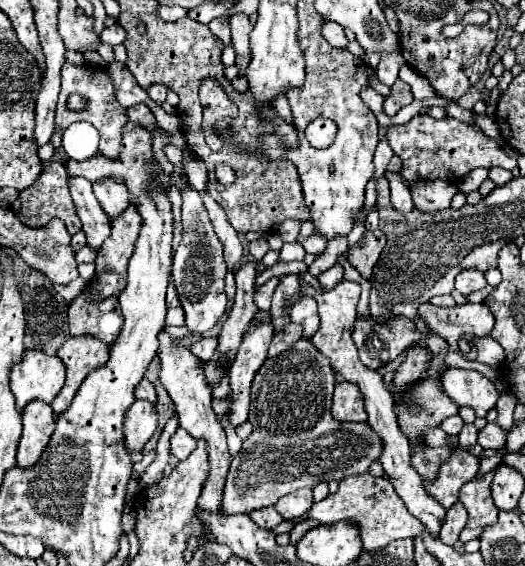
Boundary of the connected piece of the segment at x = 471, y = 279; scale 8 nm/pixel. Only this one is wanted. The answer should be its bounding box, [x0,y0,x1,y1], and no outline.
[456,269,488,295]

